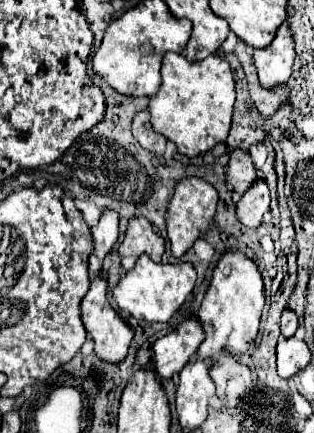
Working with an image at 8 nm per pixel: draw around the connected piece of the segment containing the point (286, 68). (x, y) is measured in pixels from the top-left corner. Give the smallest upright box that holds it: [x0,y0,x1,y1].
[254,22,296,88]

